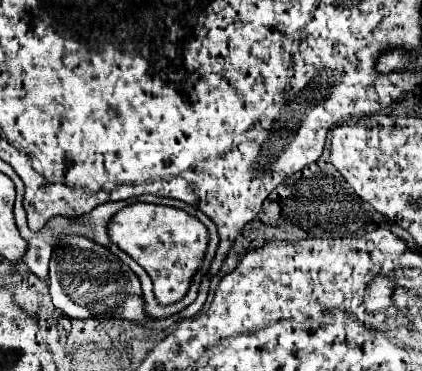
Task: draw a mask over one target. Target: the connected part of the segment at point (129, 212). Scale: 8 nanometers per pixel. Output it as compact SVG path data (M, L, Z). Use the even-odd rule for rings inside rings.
M135 202L119 210L107 224L107 234L125 254L129 254L153 280L153 294L161 306L183 300L189 292L191 280L203 264L209 232L197 216L179 208Z

